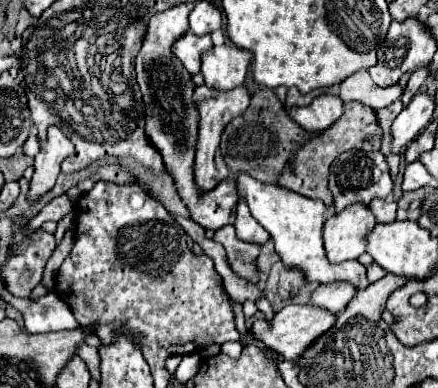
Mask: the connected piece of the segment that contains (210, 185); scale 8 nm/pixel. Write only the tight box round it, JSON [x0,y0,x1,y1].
[194,85,250,191]

